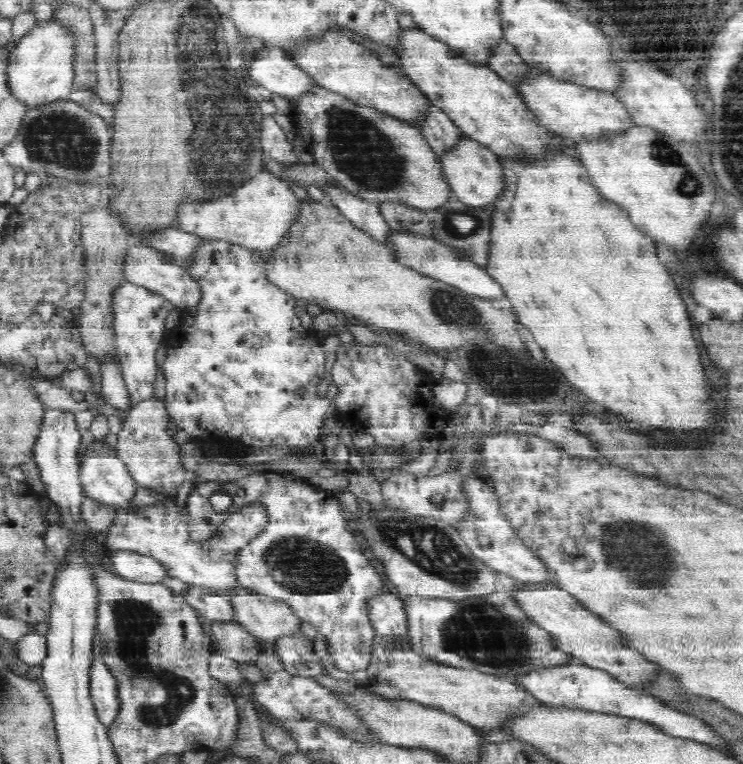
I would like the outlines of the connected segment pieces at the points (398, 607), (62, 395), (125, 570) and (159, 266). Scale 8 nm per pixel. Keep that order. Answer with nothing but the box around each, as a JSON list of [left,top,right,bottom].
[[370,594,410,637],[28,378,90,412],[109,550,170,581],[125,245,202,310]]

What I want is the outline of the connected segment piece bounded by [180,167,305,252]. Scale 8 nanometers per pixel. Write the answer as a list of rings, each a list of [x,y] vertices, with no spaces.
[[[264,168],[237,192],[214,203],[186,203],[181,207],[182,229],[208,241],[226,241],[266,252],[285,240],[301,218],[305,204],[291,186]]]

